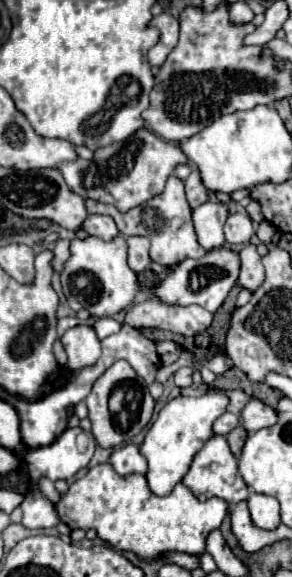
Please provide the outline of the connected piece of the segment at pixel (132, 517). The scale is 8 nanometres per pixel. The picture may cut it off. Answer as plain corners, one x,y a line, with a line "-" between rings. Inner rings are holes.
98,464
74,484
56,504
60,520
70,528
94,528
110,546
126,552
132,550
144,560
156,560
166,552
202,554
210,530
222,524
228,504
220,498
200,502
182,482
168,494
156,496
142,474
120,476
110,464

